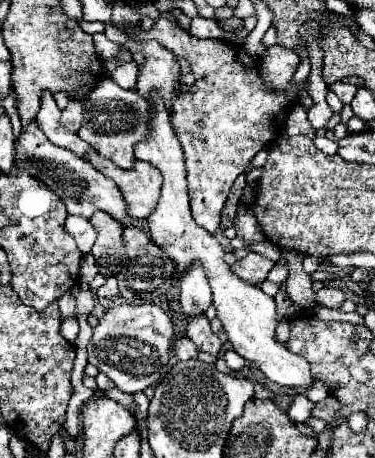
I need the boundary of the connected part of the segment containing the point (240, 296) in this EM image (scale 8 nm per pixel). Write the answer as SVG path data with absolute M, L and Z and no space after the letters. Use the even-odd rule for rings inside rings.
M165 106L153 108L153 116L151 116L149 126L151 126L151 134L149 134L149 138L145 138L143 142L139 142L135 146L135 154L137 154L137 160L151 162L163 174L163 188L161 188L159 204L157 204L155 212L147 218L151 238L157 242L157 246L161 246L165 250L165 254L171 260L175 260L177 274L183 270L183 266L187 266L193 260L203 262L207 278L209 278L209 286L213 290L213 304L217 308L217 318L221 320L221 324L229 336L229 342L239 356L243 356L247 362L259 364L259 370L265 374L265 378L269 378L275 384L293 388L297 392L309 390L315 382L311 376L311 370L309 370L309 362L299 354L293 354L285 344L281 344L275 338L275 328L279 324L275 298L267 296L259 286L251 286L251 284L243 282L241 278L237 278L237 274L233 274L231 266L223 260L225 250L217 242L217 238L213 238L207 230L203 230L201 226L195 224L191 210L189 210L187 180L185 180L187 172L183 166L183 150L181 150L181 144L173 132L171 116L165 110Z

